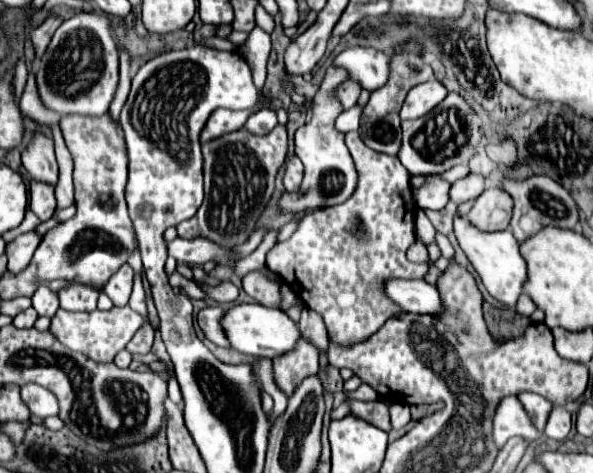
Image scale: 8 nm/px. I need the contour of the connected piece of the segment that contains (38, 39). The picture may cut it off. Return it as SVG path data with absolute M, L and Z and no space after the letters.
M49 17L49 19L45 19L43 25L39 25L39 29L35 29L31 33L31 41L33 41L33 47L35 47L35 59L39 59L45 53L47 45L51 43L51 37L53 37L53 33L59 25L61 25L59 17Z

